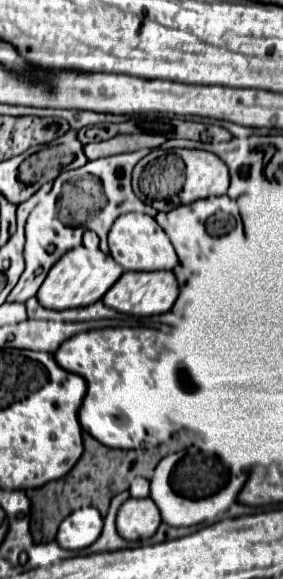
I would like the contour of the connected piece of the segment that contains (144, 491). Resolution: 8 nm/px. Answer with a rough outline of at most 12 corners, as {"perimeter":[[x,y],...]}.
{"perimeter":[[135,478],[129,486],[133,498],[149,496],[149,480]]}

